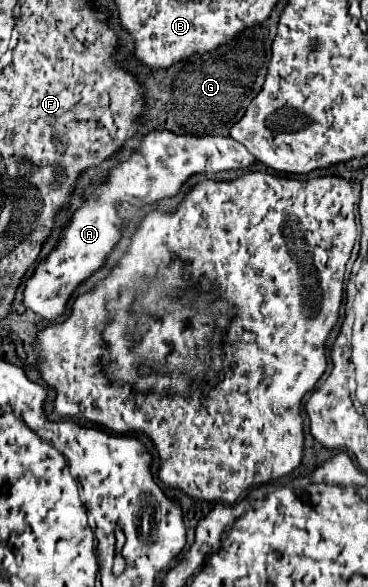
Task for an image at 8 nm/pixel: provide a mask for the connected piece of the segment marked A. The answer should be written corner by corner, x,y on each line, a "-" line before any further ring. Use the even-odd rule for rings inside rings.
166,129
148,133
142,139
140,151
132,153
128,161
118,163
104,185
92,185
88,189
82,207
72,215
68,227
64,229
60,245
48,255
42,265
36,267
36,273
28,279
24,289
24,305
46,321
54,321
66,311
70,295
82,281
86,281
108,261
122,235
122,227
126,225
126,221
116,213
118,201
128,201
134,207
156,205
166,197
178,195
180,187
192,175
236,171
246,169
254,163
254,155
250,155
244,145
230,137
190,137
174,135

